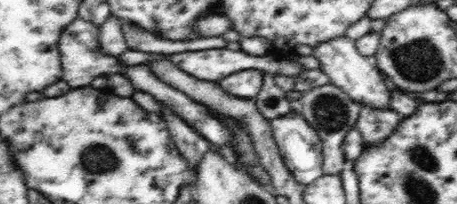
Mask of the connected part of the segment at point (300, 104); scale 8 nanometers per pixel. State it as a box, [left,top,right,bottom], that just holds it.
[291,84,361,175]

